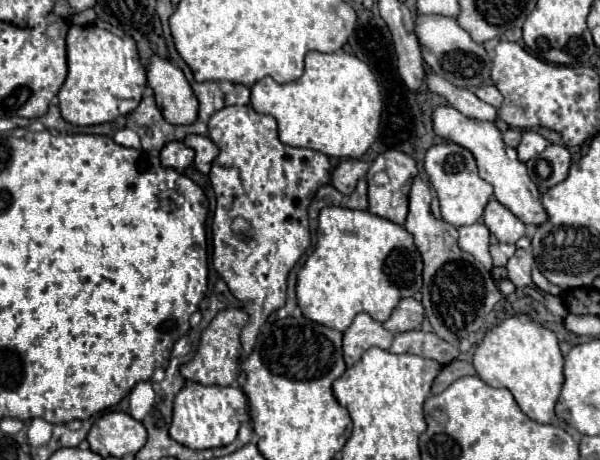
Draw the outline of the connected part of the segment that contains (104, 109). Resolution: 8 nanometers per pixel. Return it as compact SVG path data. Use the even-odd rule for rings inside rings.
M103 20L85 26L69 26L65 40L69 74L57 94L61 116L75 126L95 126L133 112L147 86L135 40L121 28Z

